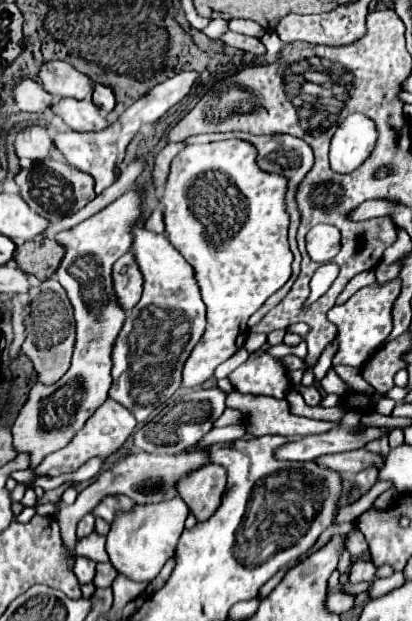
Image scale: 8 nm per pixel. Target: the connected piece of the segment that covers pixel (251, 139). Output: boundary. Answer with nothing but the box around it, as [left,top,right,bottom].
[185,132,313,202]

